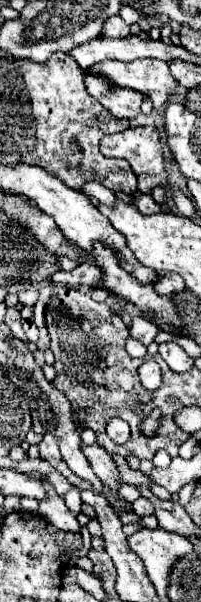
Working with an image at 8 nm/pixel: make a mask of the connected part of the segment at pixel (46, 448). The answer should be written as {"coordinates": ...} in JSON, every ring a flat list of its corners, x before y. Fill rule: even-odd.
{"coordinates":[[44,434,42,442,38,444,40,448,40,458,42,460,48,460,70,484,76,484,80,490,90,490,90,486,82,480,82,478,76,478,76,474,68,468,68,464,64,462,64,458,60,456,60,446,58,446,58,438,52,436,52,434]]}

